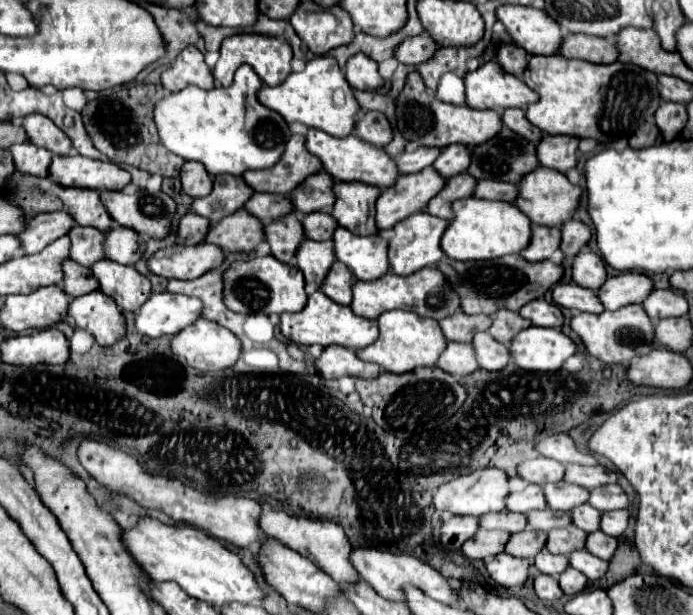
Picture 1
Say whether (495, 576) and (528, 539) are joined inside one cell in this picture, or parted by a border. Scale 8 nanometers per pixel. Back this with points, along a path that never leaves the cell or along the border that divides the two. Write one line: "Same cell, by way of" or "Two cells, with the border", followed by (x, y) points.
Two cells, with the border (505, 551), (508, 554), (510, 554), (510, 556), (517, 556), (518, 558), (527, 558), (529, 560), (532, 560)

